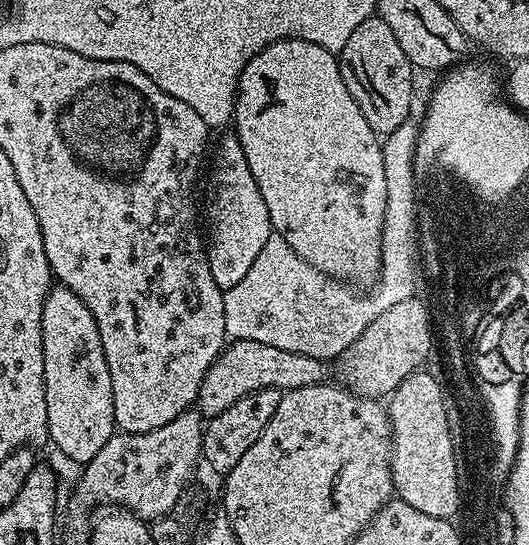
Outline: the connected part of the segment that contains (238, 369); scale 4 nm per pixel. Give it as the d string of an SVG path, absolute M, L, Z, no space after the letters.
M234 340L218 354L218 358L208 368L204 380L200 384L196 409L203 419L209 420L224 412L224 408L232 408L236 400L248 398L257 390L295 390L305 386L320 386L327 381L327 363L321 358L300 356L300 352L284 352L284 348L272 348L272 344L256 344L256 340Z

